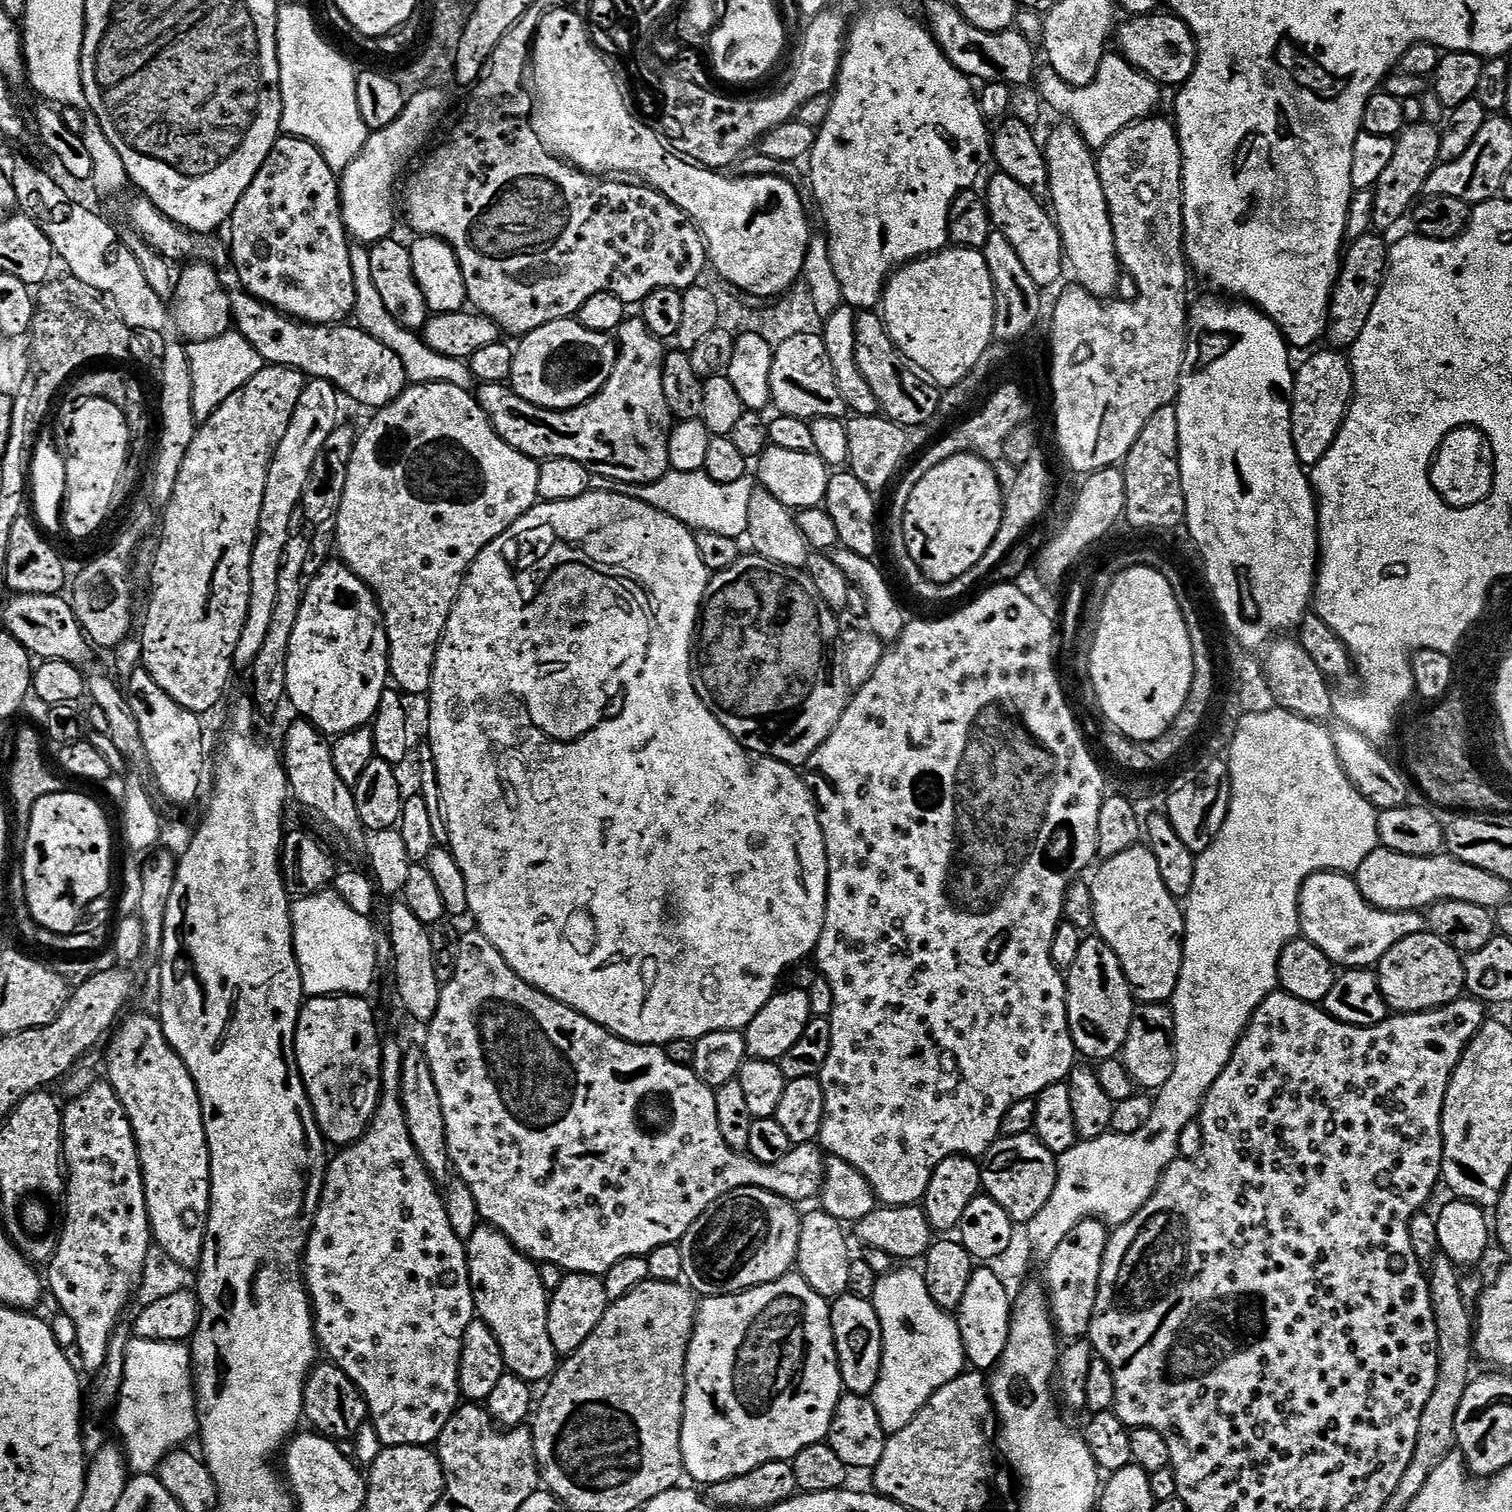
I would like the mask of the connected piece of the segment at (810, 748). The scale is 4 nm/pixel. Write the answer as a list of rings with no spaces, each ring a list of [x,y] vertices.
[[[744,554],[734,562],[734,566],[715,573],[709,579],[708,594],[698,621],[698,647],[694,652],[696,693],[702,698],[704,705],[712,711],[714,718],[718,718],[718,722],[722,722],[722,726],[726,726],[726,730],[730,730],[732,737],[741,746],[747,748],[749,753],[760,758],[777,760],[783,764],[804,766],[814,754],[814,750],[818,750],[822,742],[830,738],[834,726],[838,726],[838,718],[842,718],[850,699],[850,689],[846,674],[843,673],[841,653],[838,650],[836,653],[836,648],[841,647],[836,618],[837,613],[828,608],[826,602],[822,602],[822,594],[818,594],[814,582],[803,568],[787,568],[755,554]]]

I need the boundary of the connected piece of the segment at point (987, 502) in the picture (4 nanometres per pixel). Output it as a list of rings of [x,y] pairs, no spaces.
[[[959,452],[957,456],[949,456],[946,462],[933,463],[932,469],[917,482],[908,496],[908,501],[902,505],[904,513],[904,537],[906,550],[910,558],[922,570],[926,579],[936,584],[945,584],[954,578],[962,578],[966,570],[978,566],[978,558],[990,550],[990,542],[998,534],[1004,517],[1005,489],[1000,489],[1002,483],[995,467],[984,461],[985,457],[972,452]]]

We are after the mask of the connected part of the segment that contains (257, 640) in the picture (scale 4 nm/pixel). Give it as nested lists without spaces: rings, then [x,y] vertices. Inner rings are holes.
[[[309,379],[305,383],[302,394],[298,398],[298,406],[294,406],[294,418],[290,418],[290,426],[286,426],[286,434],[282,434],[282,442],[278,442],[276,453],[266,474],[266,494],[262,498],[262,514],[258,522],[258,534],[254,542],[254,554],[250,558],[250,606],[246,614],[246,626],[242,626],[242,638],[238,638],[238,650],[234,650],[233,665],[237,669],[251,669],[254,658],[258,658],[258,650],[262,650],[262,642],[270,627],[274,615],[274,601],[278,599],[278,570],[282,566],[282,554],[286,550],[286,542],[293,535],[292,515],[297,515],[300,508],[302,490],[306,490],[306,478],[310,478],[310,466],[314,466],[314,458],[318,458],[318,450],[330,438],[330,434],[341,423],[340,400],[338,389],[325,380]]]

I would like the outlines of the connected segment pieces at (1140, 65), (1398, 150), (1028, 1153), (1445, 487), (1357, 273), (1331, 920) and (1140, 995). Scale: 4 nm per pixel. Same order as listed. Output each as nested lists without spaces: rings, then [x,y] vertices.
[[[1171,14],[1134,16],[1125,19],[1114,32],[1119,55],[1128,60],[1142,74],[1156,81],[1160,86],[1185,84],[1194,74],[1196,65],[1196,40],[1192,31],[1178,17]]]
[[[1423,122],[1419,124],[1408,124],[1404,131],[1401,132],[1399,136],[1395,137],[1395,141],[1394,158],[1390,158],[1390,162],[1386,166],[1382,178],[1378,178],[1375,188],[1371,189],[1371,194],[1374,198],[1372,228],[1376,230],[1384,230],[1380,228],[1392,228],[1403,216],[1405,219],[1405,217],[1411,213],[1414,205],[1417,203],[1418,197],[1424,191],[1426,178],[1430,178],[1430,174],[1436,169],[1436,165],[1440,163],[1439,127]]]
[[[1032,1132],[1017,1136],[1000,1136],[996,1139],[979,1161],[980,1182],[983,1191],[1017,1225],[1026,1226],[1050,1202],[1056,1185],[1057,1153],[1046,1150],[1046,1146]]]
[[[1456,428],[1436,451],[1429,478],[1442,502],[1451,508],[1469,508],[1484,501],[1491,494],[1495,480],[1495,460],[1488,440],[1476,428]]]
[[[1369,230],[1357,240],[1351,241],[1343,249],[1340,275],[1336,278],[1336,285],[1332,288],[1332,297],[1328,303],[1328,326],[1326,329],[1326,340],[1329,340],[1331,347],[1336,350],[1351,349],[1354,342],[1358,342],[1358,334],[1366,327],[1370,319],[1370,310],[1374,310],[1374,302],[1378,302],[1380,287],[1384,284],[1384,276],[1388,273],[1388,249],[1389,241],[1384,241],[1383,235]]]
[[[1315,872],[1310,878],[1306,878],[1306,882],[1300,891],[1300,930],[1303,939],[1314,942],[1314,946],[1318,946],[1318,950],[1322,950],[1322,954],[1326,954],[1326,958],[1330,958],[1332,963],[1341,969],[1349,968],[1372,968],[1379,965],[1380,959],[1386,954],[1386,950],[1390,950],[1390,946],[1394,946],[1398,942],[1402,942],[1402,938],[1410,938],[1414,934],[1425,931],[1426,916],[1423,911],[1419,912],[1387,912],[1381,908],[1375,908],[1370,902],[1366,902],[1366,898],[1362,898],[1362,890],[1358,890],[1355,879],[1351,875],[1343,872]]]
[[[1146,846],[1127,848],[1122,854],[1103,861],[1095,869],[1096,877],[1091,877],[1094,894],[1095,935],[1105,940],[1118,954],[1118,962],[1126,974],[1132,995],[1142,1004],[1168,1004],[1178,986],[1178,974],[1182,970],[1184,957],[1184,914],[1177,897],[1166,890],[1162,874],[1158,874],[1158,862]]]

